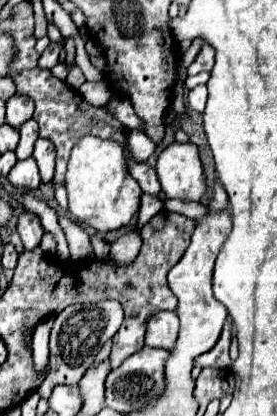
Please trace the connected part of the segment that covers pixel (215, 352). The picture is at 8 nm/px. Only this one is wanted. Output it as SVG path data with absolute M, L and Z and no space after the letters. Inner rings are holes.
M228 317L224 323L224 331L218 339L218 343L204 355L200 355L200 367L216 367L216 369L226 369L232 365L230 357L228 357L228 347L232 341L232 319Z

